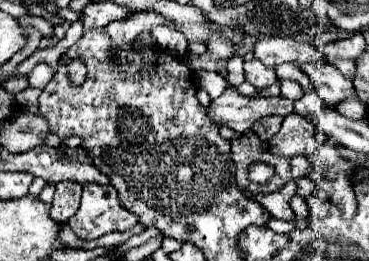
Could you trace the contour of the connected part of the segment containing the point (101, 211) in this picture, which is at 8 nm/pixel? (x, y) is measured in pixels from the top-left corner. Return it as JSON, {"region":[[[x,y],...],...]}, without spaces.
{"region":[[[84,185],[80,209],[68,225],[80,239],[98,239],[110,231],[126,231],[138,223],[138,215],[120,205],[112,185]]]}

